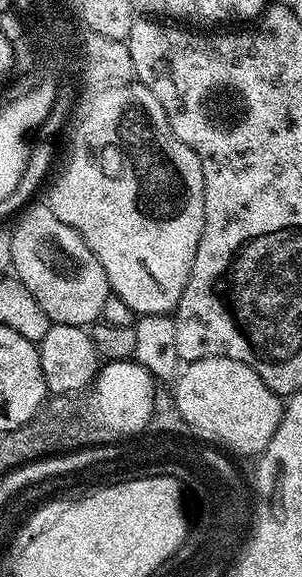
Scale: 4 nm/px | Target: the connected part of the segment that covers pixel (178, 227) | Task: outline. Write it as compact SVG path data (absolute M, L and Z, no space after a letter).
M124 81L111 91L90 97L89 101L83 102L83 106L80 108L76 107L73 122L69 127L70 133L71 140L67 143L67 160L64 161L59 176L55 175L46 188L46 191L48 190L46 202L51 208L53 217L57 217L57 221L61 221L65 225L73 225L73 229L77 229L77 233L81 233L81 237L85 237L89 249L93 249L97 261L101 261L101 265L105 269L114 298L125 301L125 305L129 305L129 309L133 309L136 316L139 317L171 315L175 306L181 301L181 293L185 293L185 285L189 281L193 269L193 257L197 257L197 245L201 241L201 233L205 229L205 185L203 184L201 161L197 157L197 153L193 153L193 149L189 149L189 145L185 145L185 141L181 141L181 137L177 137L177 133L173 133L173 129L169 125L169 117L161 105L161 101L157 101L157 97L153 97L151 90L138 81Z

